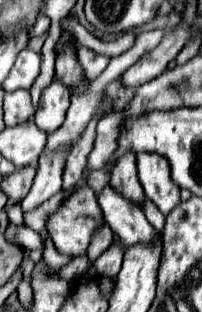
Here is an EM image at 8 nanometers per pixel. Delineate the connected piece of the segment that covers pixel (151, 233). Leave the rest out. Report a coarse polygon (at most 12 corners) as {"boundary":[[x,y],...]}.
{"boundary":[[109,184],[97,194],[125,248],[157,236],[143,210]]}

